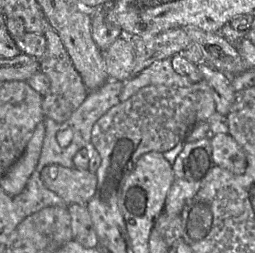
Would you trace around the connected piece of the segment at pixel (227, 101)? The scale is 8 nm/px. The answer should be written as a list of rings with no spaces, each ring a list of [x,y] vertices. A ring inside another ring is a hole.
[[[198,64],[202,75],[201,81],[210,87],[216,104],[216,111],[226,116],[234,102],[236,93],[231,84],[231,77],[205,64]]]

